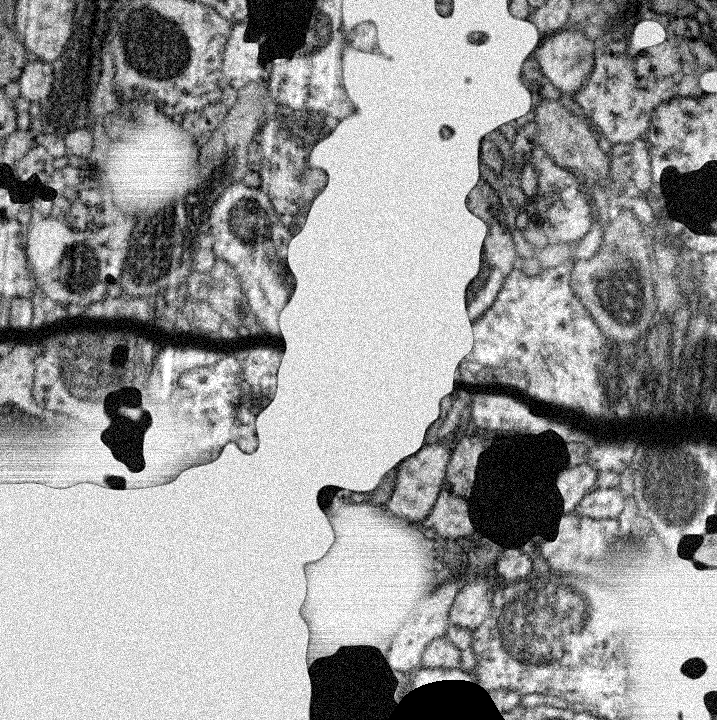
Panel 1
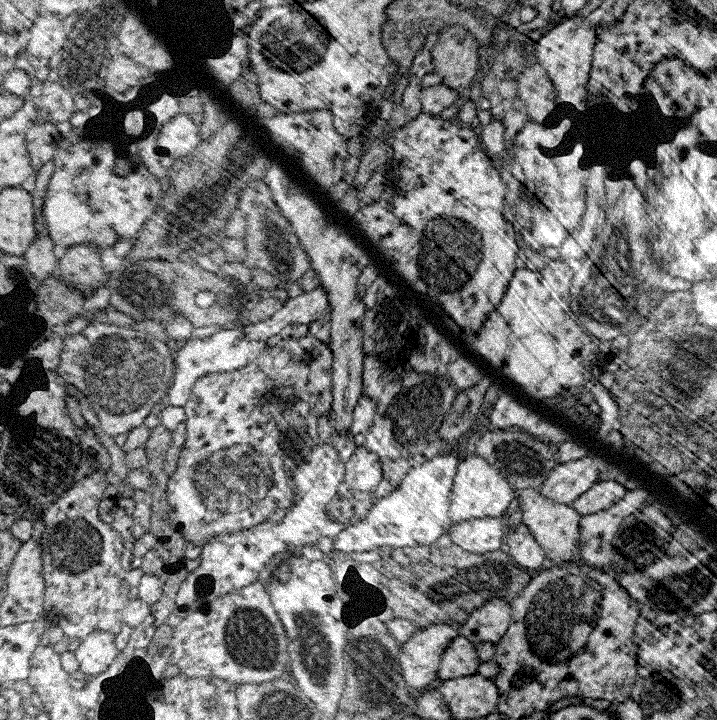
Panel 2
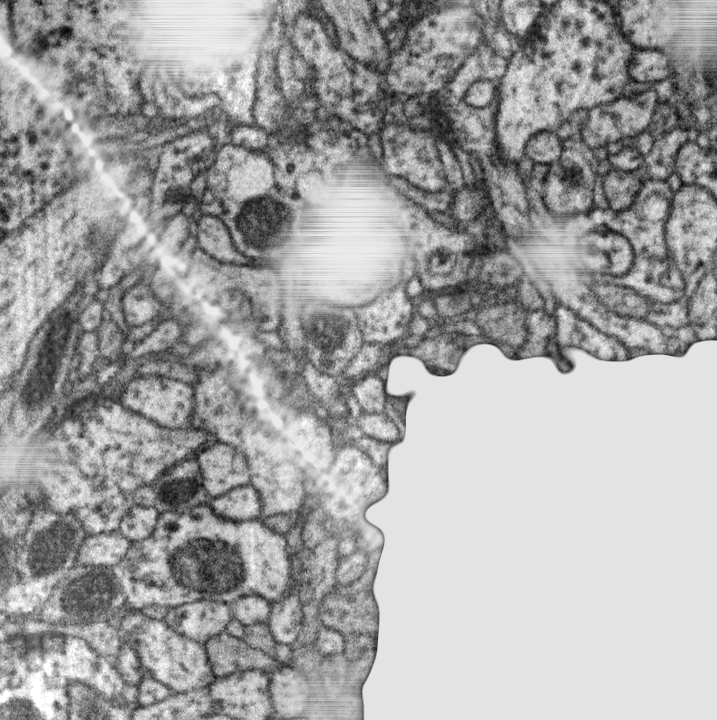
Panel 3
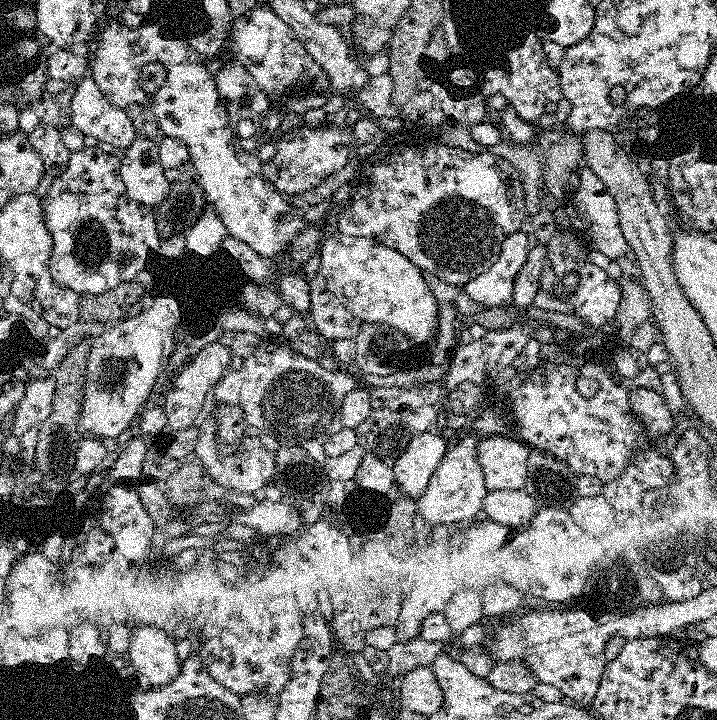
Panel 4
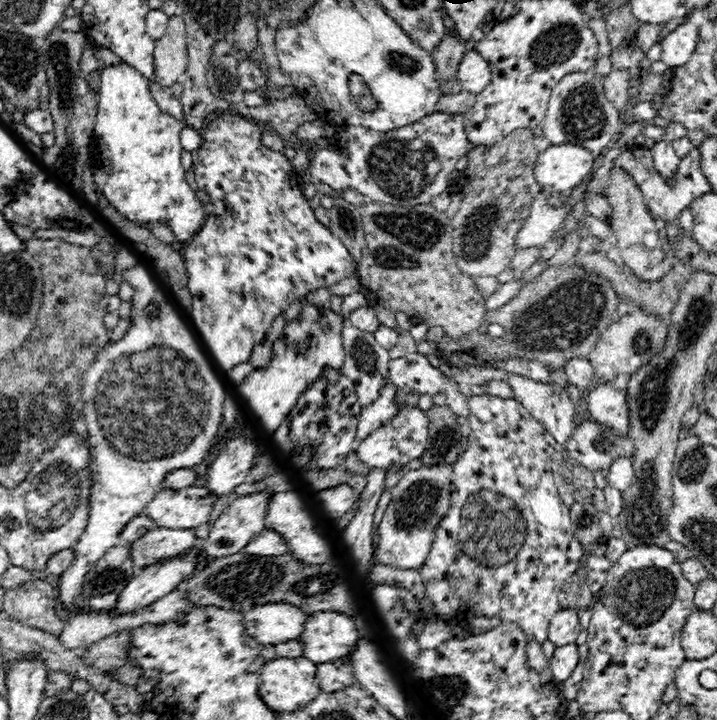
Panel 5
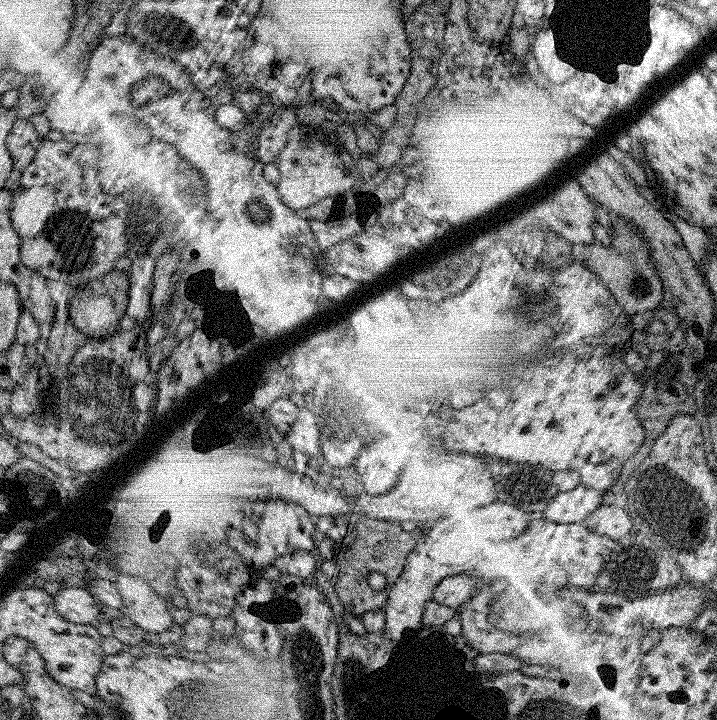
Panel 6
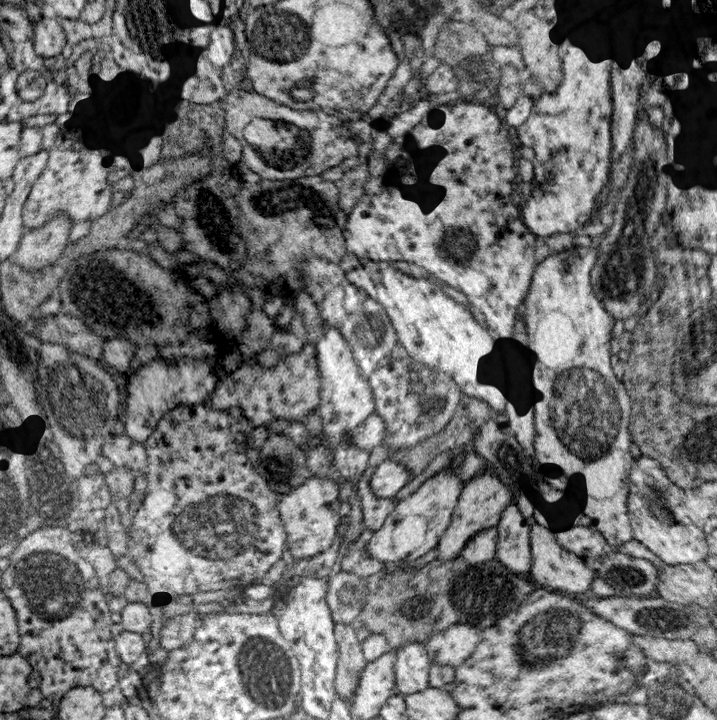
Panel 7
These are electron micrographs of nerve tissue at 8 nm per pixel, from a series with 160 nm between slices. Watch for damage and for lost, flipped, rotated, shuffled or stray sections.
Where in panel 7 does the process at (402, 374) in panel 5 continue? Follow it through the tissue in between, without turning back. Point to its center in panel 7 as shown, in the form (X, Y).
(290, 389)

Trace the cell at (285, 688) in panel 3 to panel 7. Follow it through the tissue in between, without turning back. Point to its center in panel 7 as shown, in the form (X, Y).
(430, 713)

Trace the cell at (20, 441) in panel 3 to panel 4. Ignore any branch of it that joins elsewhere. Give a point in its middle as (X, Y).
(704, 382)

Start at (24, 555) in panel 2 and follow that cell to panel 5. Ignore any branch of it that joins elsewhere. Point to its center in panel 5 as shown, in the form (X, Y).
(701, 634)

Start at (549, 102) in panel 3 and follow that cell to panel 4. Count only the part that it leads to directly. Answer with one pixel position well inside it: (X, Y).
(187, 107)

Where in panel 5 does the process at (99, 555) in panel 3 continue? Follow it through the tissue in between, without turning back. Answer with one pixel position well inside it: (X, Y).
(160, 546)

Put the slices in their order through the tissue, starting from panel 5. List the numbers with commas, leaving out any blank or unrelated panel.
5, 7, 2, 1, 6, 4, 3

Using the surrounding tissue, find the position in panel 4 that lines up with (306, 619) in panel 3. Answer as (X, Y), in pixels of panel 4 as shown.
(404, 612)

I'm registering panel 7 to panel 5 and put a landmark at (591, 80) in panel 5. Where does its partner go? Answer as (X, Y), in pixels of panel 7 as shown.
(120, 64)

